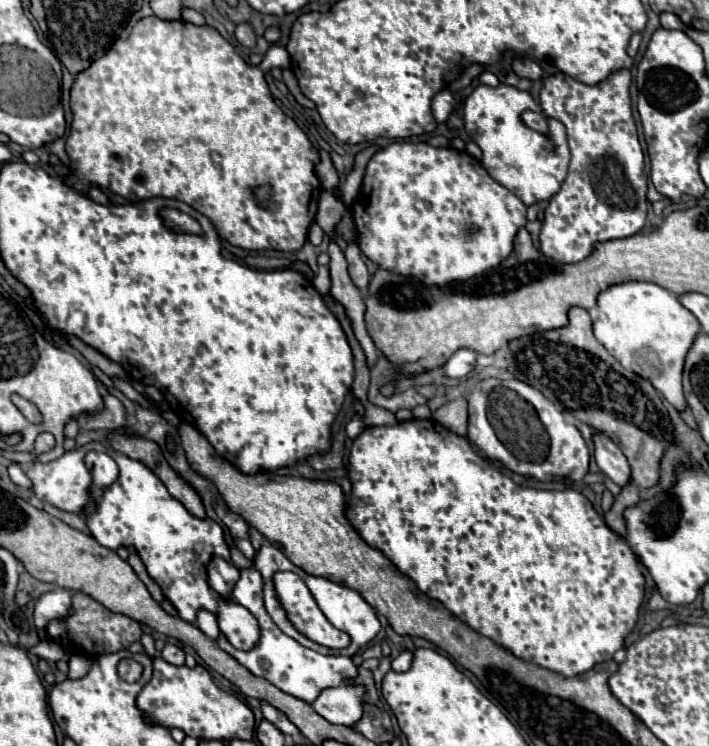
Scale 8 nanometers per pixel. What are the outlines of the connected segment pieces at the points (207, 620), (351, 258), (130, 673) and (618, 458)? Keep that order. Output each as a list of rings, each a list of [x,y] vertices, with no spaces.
[[[199,611],[199,613],[197,613],[197,627],[199,627],[209,639],[213,639],[213,641],[217,641],[217,637],[221,635],[215,615],[209,613],[209,611]]]
[[[349,243],[347,245],[345,257],[347,257],[347,263],[349,263],[349,277],[351,277],[351,281],[357,285],[359,291],[365,291],[371,277],[367,273],[367,265],[365,265],[365,261],[361,257],[361,251],[359,251],[357,243]]]
[[[123,659],[118,664],[118,673],[125,681],[137,681],[142,672],[143,667],[133,659]]]
[[[597,433],[593,443],[595,443],[595,459],[597,459],[601,473],[605,473],[613,483],[617,483],[621,487],[629,485],[631,469],[629,469],[625,455],[621,453],[621,449],[603,433]]]

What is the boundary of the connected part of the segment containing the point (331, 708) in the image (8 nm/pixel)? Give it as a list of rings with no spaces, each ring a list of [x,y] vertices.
[[[345,683],[335,689],[323,689],[313,701],[313,709],[329,723],[353,727],[363,713],[363,687]]]

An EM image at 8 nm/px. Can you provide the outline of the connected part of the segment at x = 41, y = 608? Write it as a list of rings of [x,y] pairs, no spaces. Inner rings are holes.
[[[55,589],[55,591],[41,595],[35,605],[35,613],[33,613],[37,629],[47,627],[47,623],[53,619],[67,617],[69,609],[71,609],[71,591]]]

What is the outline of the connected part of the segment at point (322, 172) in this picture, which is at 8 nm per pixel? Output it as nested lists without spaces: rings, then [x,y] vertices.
[[[321,149],[321,163],[317,165],[317,175],[319,175],[321,183],[323,183],[323,189],[331,189],[331,191],[337,189],[339,175],[337,175],[337,171],[333,167],[331,155],[327,151],[323,151],[323,149]]]

